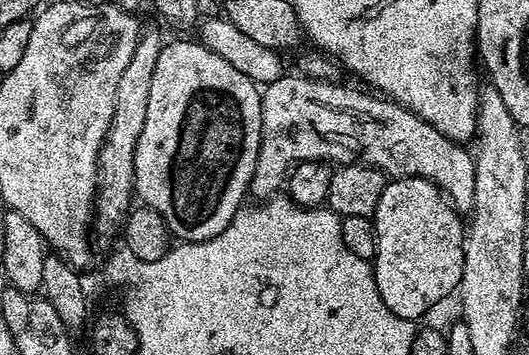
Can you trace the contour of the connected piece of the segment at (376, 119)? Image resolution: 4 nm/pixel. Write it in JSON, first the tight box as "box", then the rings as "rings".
{"box":[250,74,475,211],"rings":[[[280,74],[261,91],[261,141],[250,189],[256,200],[278,196],[291,168],[301,161],[321,161],[328,165],[360,162],[376,167],[388,177],[432,179],[456,211],[471,211],[475,160],[464,144],[453,142],[433,129],[433,125],[386,97],[338,87],[340,84],[335,81],[294,74]]]}

